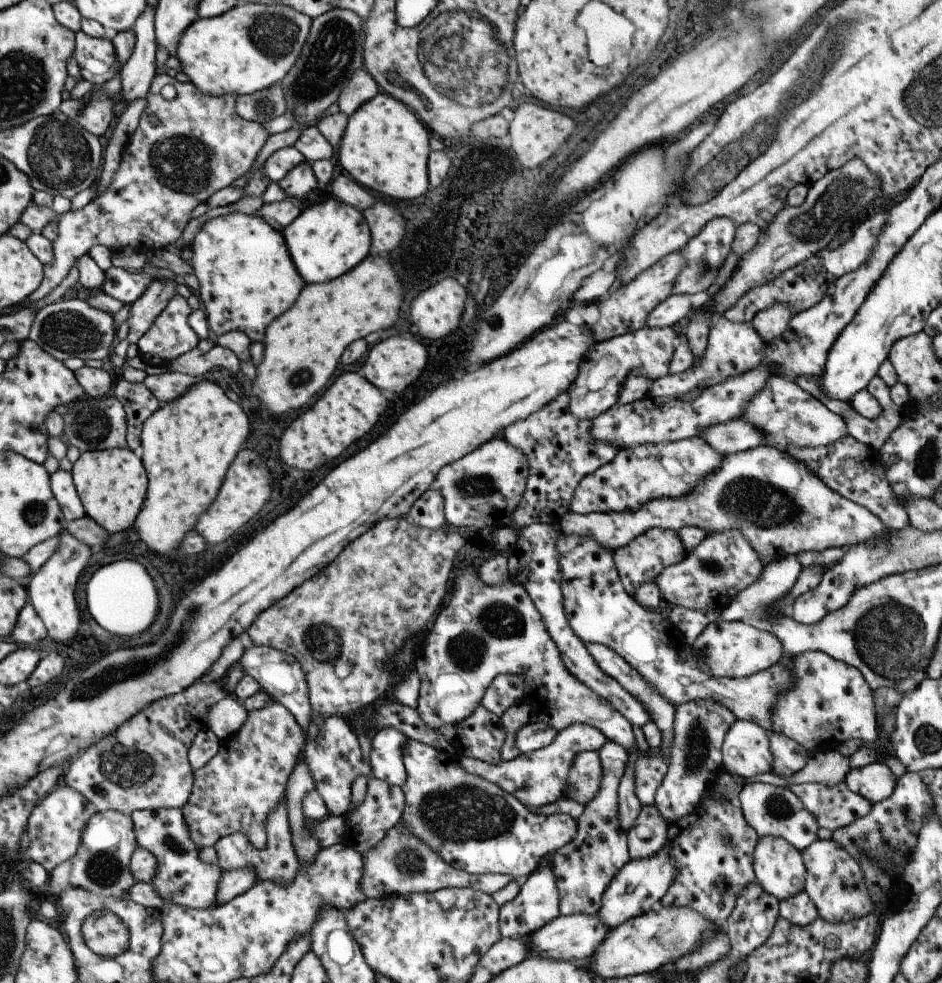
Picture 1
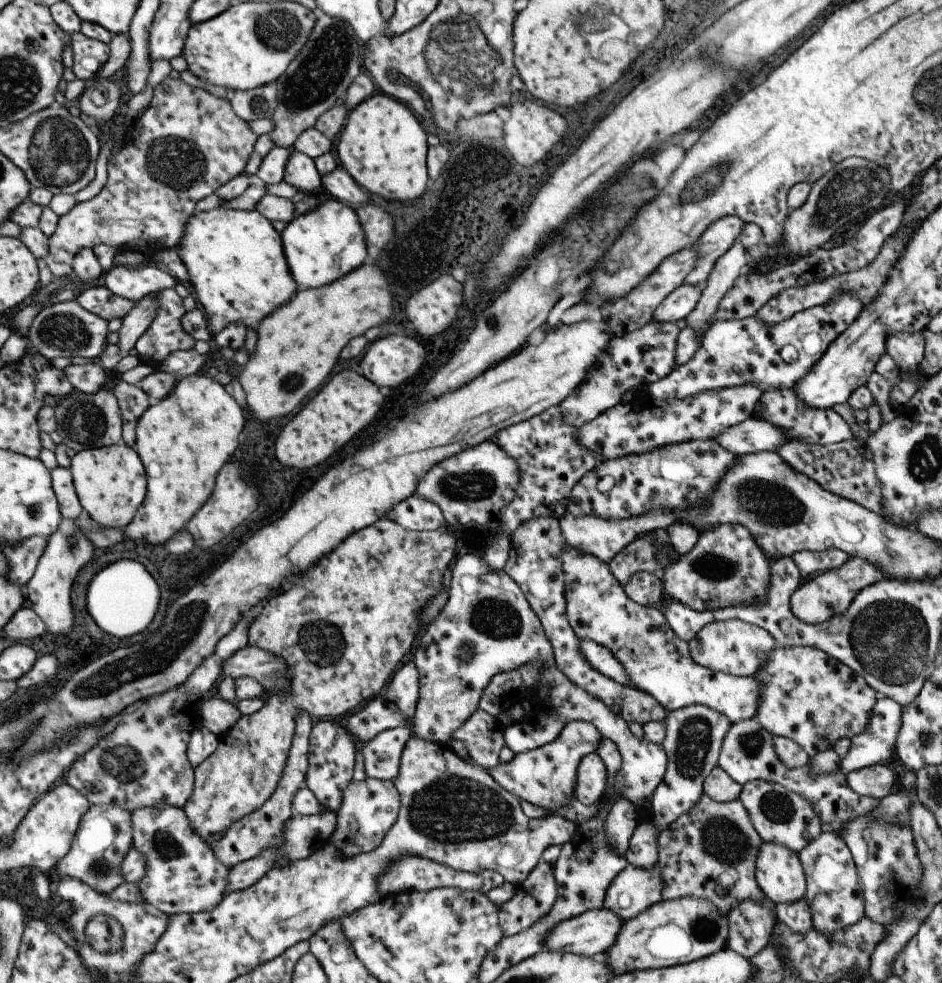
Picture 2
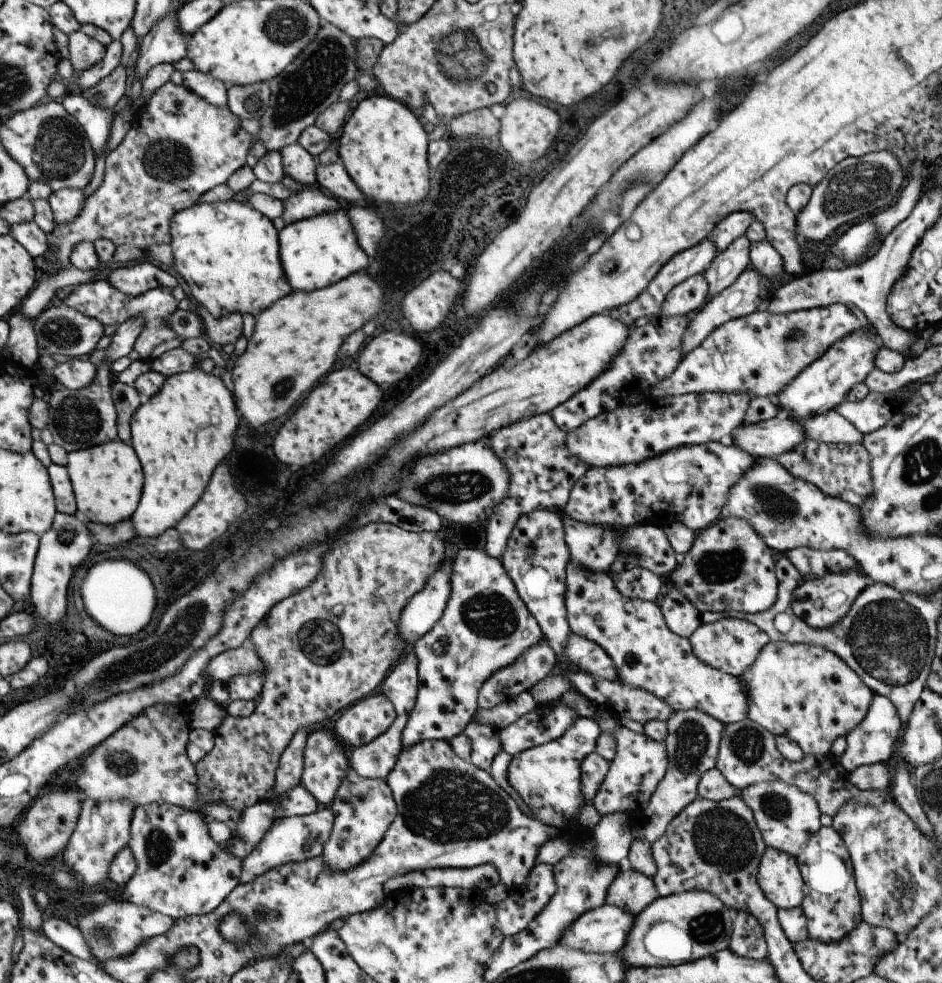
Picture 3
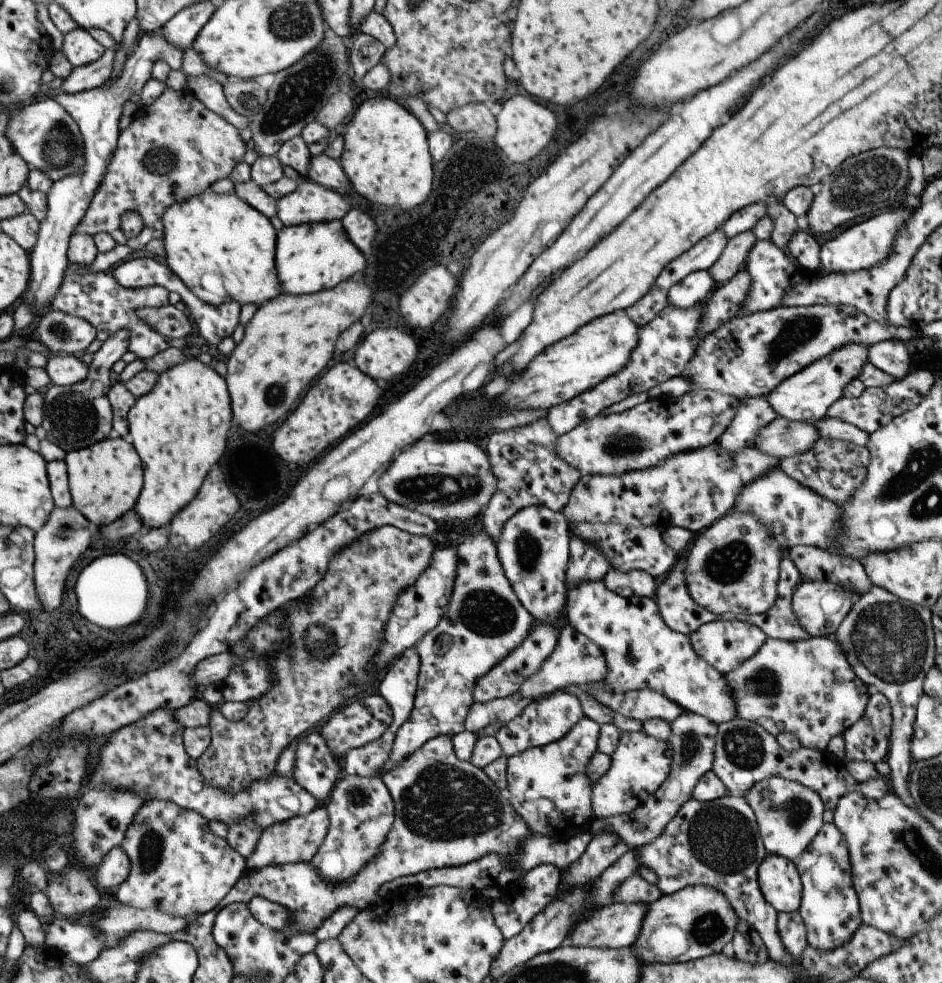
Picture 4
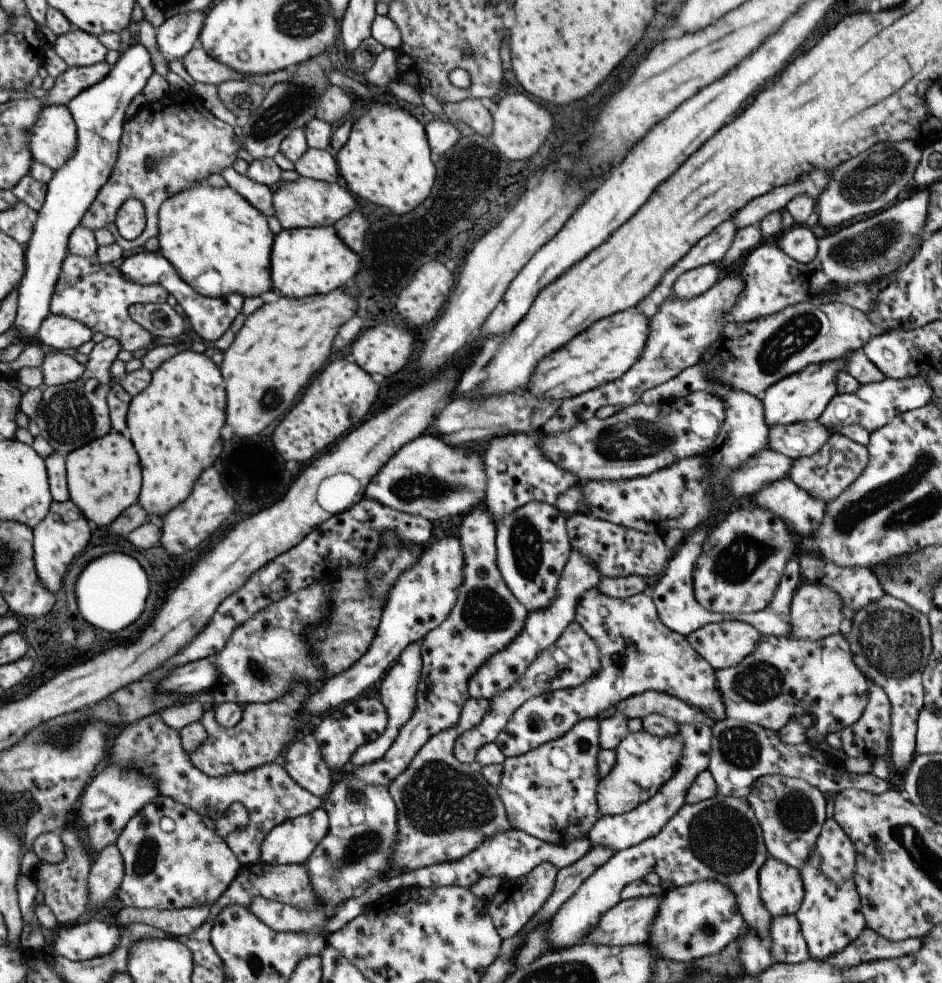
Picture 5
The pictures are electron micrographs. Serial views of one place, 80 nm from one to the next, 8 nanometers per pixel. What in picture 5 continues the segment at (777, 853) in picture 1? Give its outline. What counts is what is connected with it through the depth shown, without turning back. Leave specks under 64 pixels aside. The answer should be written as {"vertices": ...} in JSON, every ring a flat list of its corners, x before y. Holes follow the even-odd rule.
{"vertices":[[767,856,758,872,758,893,772,917,795,914,803,896,798,870]]}

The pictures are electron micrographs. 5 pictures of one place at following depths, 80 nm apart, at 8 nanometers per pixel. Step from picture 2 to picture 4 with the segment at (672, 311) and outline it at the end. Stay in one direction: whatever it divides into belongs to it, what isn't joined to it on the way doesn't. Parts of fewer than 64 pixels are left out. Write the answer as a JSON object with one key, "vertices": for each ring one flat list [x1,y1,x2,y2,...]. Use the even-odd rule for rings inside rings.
{"vertices":[[695,271,679,280,667,293,667,305,676,309,690,309,703,304,715,289,707,271]]}

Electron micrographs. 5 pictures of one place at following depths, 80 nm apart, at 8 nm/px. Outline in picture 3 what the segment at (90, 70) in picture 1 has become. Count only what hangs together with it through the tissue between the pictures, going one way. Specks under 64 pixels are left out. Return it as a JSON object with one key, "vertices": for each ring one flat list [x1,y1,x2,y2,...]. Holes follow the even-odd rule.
{"vertices":[[77,29,68,34,69,62,73,69,73,74,78,75,81,71,91,68,97,64,104,55,104,47,95,39,89,38,83,31]]}

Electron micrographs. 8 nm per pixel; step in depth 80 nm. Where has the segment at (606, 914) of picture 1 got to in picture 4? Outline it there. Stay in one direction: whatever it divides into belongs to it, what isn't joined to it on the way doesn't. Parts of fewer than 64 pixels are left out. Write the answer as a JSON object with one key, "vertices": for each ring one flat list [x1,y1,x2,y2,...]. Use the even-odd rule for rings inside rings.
{"vertices":[[637,873,624,878,613,891,613,903,637,903,648,905,661,896,661,891,654,885,649,884]]}

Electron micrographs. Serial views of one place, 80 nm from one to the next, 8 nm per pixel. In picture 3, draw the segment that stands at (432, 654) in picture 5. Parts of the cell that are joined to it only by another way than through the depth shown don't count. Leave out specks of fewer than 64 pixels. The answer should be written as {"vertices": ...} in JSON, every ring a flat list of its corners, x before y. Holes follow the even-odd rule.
{"vertices":[[467,547,459,550,455,558,451,560,449,582,451,592,449,593,449,598,447,599,445,608,443,609,439,620,437,620,437,622,425,634,423,634,423,636,420,636,412,644,411,651,418,660,418,689,416,692,414,707,410,710,407,722,405,723,401,733,402,748,411,746,412,744,417,744,425,739,449,741,450,738,459,735,465,728,465,725,474,716,474,713,478,708,476,698,479,687,483,682,485,682,491,674,498,671,501,667,506,667,511,664,518,658,518,656,521,656,521,654,523,654,529,647,538,643,542,638,542,632,537,621,527,610,527,607,524,605,521,598,519,598,512,580,507,576,502,564,498,560,491,558,484,550,477,550,475,547]]}

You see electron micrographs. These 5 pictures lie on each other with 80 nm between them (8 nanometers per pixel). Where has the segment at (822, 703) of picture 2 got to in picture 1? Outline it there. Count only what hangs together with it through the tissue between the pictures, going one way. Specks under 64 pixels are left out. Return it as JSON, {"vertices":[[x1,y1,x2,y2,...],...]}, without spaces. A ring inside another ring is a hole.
{"vertices":[[820,651,788,656,787,672,794,684,777,694,771,708,771,732,783,734,813,754,841,741,857,739,873,742,877,738,873,696,859,670]]}

